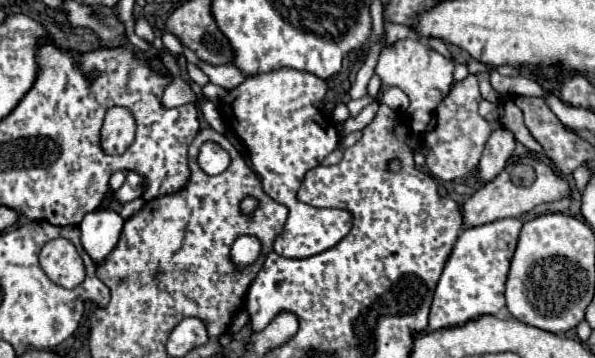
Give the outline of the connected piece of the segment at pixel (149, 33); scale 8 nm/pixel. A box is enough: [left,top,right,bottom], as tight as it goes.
[134,17,154,41]

